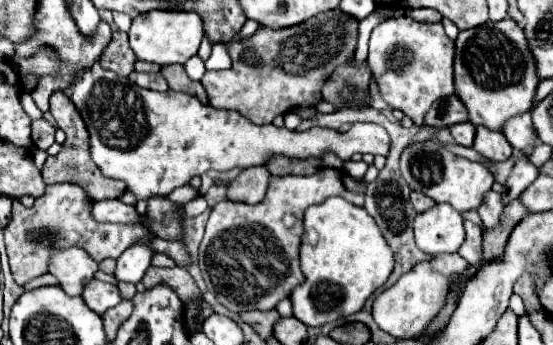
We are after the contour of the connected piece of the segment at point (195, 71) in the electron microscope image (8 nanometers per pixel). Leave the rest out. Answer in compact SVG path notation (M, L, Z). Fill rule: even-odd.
M192 56L192 58L184 64L184 70L186 70L188 78L190 78L190 80L194 80L194 82L202 80L202 76L204 76L204 72L206 72L204 62L202 62L198 56Z

